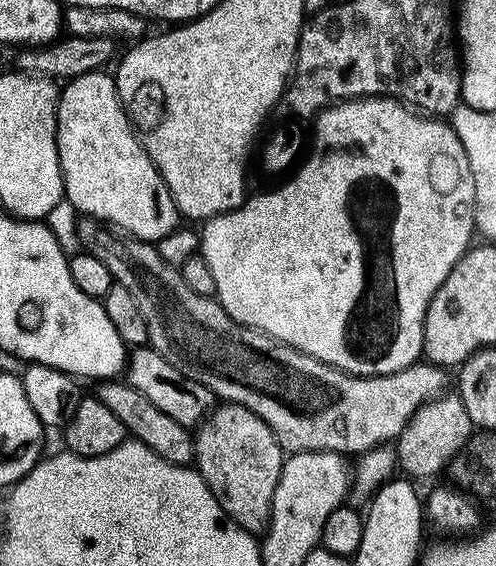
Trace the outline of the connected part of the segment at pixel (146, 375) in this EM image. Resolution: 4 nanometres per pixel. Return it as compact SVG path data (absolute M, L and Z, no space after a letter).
M148 344L136 347L128 355L127 381L136 390L143 392L143 396L147 396L147 400L151 400L151 404L155 404L159 412L167 412L171 420L179 420L179 424L190 428L200 426L215 405L215 395L207 387L199 384L199 380L191 380L183 372L179 372L173 362L168 362Z

